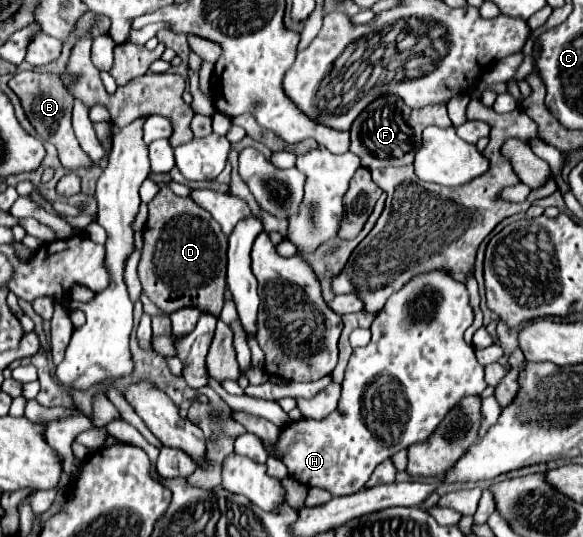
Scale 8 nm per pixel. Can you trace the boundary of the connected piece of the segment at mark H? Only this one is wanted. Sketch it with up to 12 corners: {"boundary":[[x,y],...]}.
{"boundary":[[414,276],[338,408],[272,456],[332,496],[486,388],[464,284]]}

